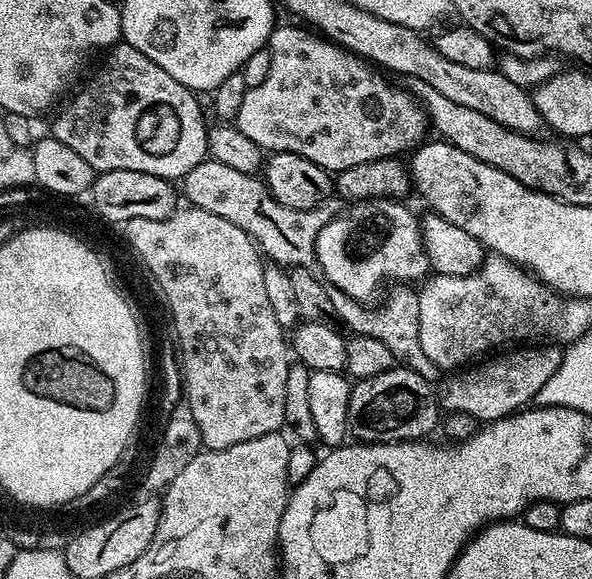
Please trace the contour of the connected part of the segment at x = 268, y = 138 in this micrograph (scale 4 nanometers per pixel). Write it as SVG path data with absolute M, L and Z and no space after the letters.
M277 25L274 26L273 32L269 34L267 49L271 53L271 73L267 73L267 78L264 79L263 85L255 85L248 88L246 96L243 97L243 105L240 106L235 120L235 126L241 130L243 137L251 137L251 141L255 141L255 145L259 145L262 152L276 153L282 151L283 153L295 153L300 159L311 161L330 173L351 169L351 165L367 165L367 161L379 161L380 159L404 156L404 151L406 153L412 152L426 138L427 116L425 109L405 90L404 86L397 84L396 87L392 83L394 80L382 74L374 64L359 58L347 48L340 47L338 43L333 43L332 40L326 39L324 35L314 33L301 25L295 26L299 27L281 27L281 25Z

